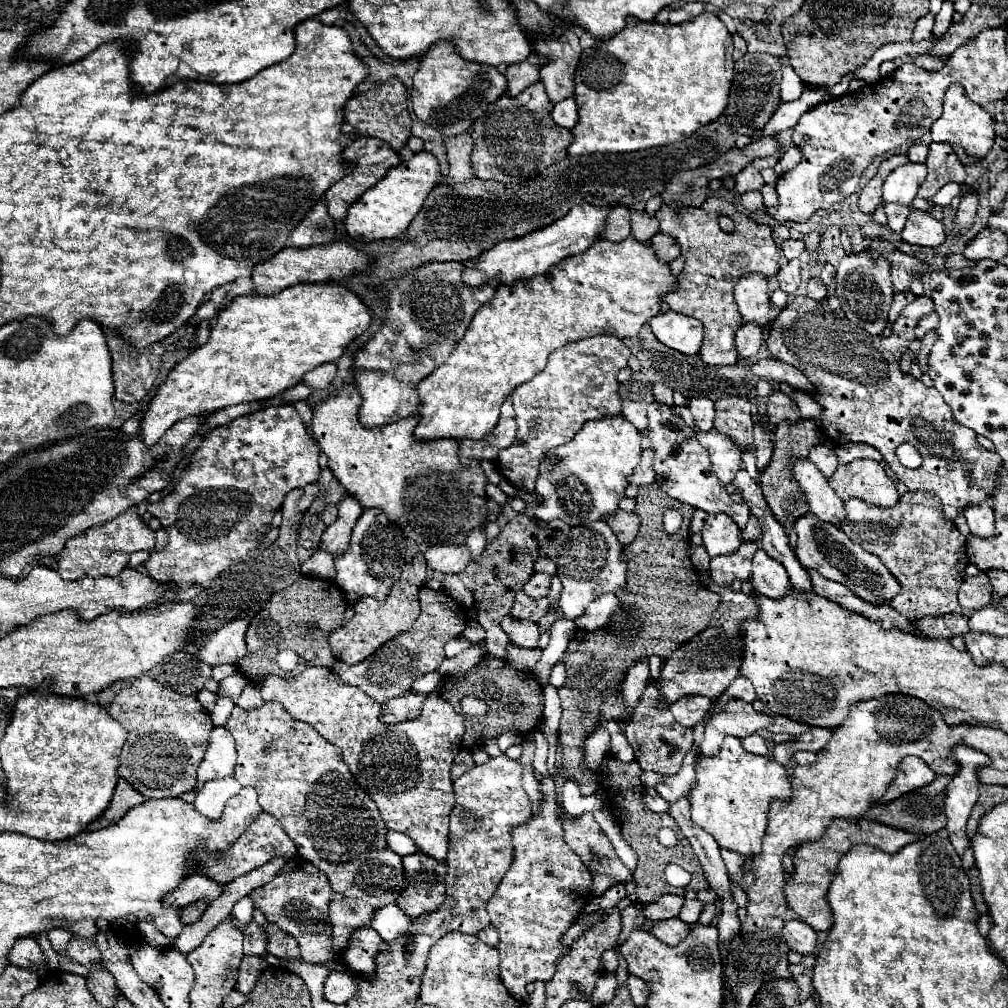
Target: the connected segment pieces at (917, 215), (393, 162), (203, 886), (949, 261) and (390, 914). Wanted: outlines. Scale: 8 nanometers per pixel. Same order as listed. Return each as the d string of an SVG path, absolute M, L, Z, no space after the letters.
M922 210L910 212L900 236L908 244L930 246L930 248L936 248L936 246L944 244L944 240L946 240L946 232L944 232L942 222L938 222L936 218L932 218L930 214L926 214Z
M366 136L356 138L356 140L346 148L346 156L348 156L348 158L354 158L358 166L354 166L354 168L350 170L350 174L346 174L340 182L334 182L334 184L326 190L326 196L324 196L324 198L326 198L326 206L328 206L328 214L330 214L334 220L342 220L342 218L346 216L346 210L350 208L350 204L354 204L368 188L372 188L376 182L380 182L380 178L384 178L384 174L386 174L390 168L394 168L394 166L398 166L398 164L402 162L400 154L394 152L388 142L382 142L382 140L378 140L378 138L366 138Z
M192 874L190 878L184 878L180 882L180 886L174 890L174 894L168 894L166 902L170 902L170 906L188 906L196 900L212 902L214 898L220 896L222 890L224 890L224 886L218 884L216 880L210 880L202 874Z
M950 254L946 258L946 268L964 268L964 266L974 266L974 262L962 254Z
M388 904L382 906L374 912L374 918L370 922L370 926L384 938L384 940L394 940L398 936L408 934L412 918L408 918L398 906Z

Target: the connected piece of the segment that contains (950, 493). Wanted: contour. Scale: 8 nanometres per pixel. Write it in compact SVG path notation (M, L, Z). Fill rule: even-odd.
M796 296L796 300L788 304L772 322L772 330L768 334L766 344L768 344L770 354L776 360L782 360L802 370L802 374L814 386L814 400L822 406L822 414L820 418L812 418L812 420L832 444L844 446L844 444L854 444L854 442L866 442L874 446L884 456L884 462L890 466L896 478L904 482L910 492L916 492L916 490L936 492L944 504L944 516L948 520L954 520L958 514L958 508L992 498L994 486L996 486L994 484L996 472L1000 470L1002 460L996 452L990 452L976 444L976 434L954 420L950 406L944 402L944 398L940 396L936 388L926 388L920 380L912 378L910 374L900 372L900 358L908 350L910 342L914 340L914 328L918 320L924 314L930 314L932 310L934 310L932 300L928 296L918 296L912 304L908 304L902 310L902 314L892 326L892 334L886 338L886 336L866 334L866 330L862 330L860 326L854 326L846 318L842 308L838 306L836 296L826 296L820 302L808 296ZM902 442L912 444L920 452L920 456L924 458L922 468L908 470L898 462L894 452Z

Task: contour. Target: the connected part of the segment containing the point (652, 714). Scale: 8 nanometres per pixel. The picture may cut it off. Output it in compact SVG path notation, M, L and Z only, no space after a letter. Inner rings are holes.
M648 682L642 698L638 700L632 722L626 726L624 734L634 748L634 760L640 764L642 770L652 770L662 776L674 776L678 774L686 752L692 748L692 728L678 726L678 722L674 722L674 716L670 714L670 708L662 710L654 706L654 702L658 702L658 686Z

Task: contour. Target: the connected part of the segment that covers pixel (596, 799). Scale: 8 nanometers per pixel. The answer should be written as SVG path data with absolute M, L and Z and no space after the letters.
M564 780L562 792L560 792L560 802L564 812L570 818L578 818L586 812L594 812L594 810L602 810L604 808L604 798L600 794L594 796L582 796L578 790L578 784L574 780Z

